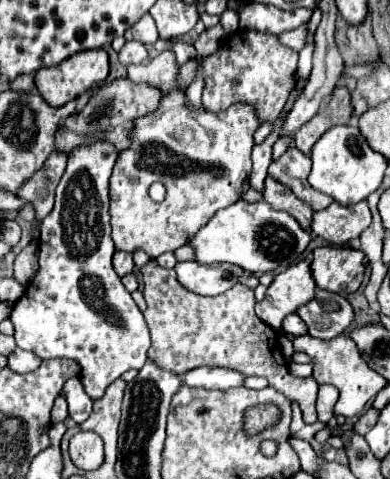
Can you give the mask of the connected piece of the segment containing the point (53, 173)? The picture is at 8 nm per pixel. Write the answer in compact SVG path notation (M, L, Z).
M54 151L46 165L34 173L18 191L18 197L30 201L36 209L36 219L44 219L54 207L54 189L66 169L66 153Z

